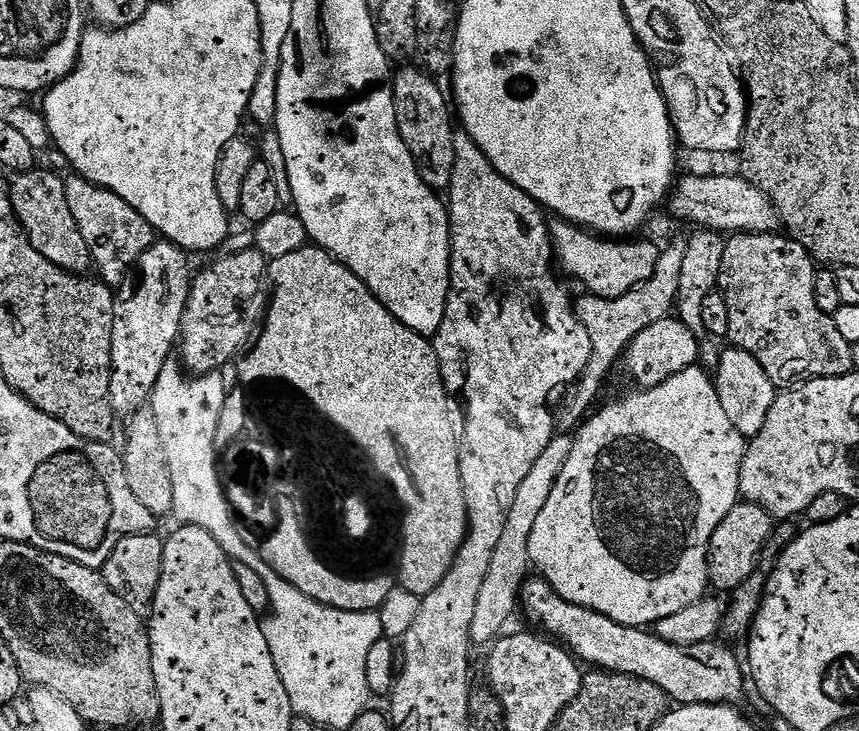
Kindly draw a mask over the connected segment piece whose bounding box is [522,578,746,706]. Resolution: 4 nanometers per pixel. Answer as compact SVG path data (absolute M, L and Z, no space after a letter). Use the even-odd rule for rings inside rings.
M529 578L524 581L522 612L525 612L538 627L545 628L540 630L559 641L576 657L577 661L585 665L592 664L588 666L596 670L617 672L623 676L654 682L654 686L662 689L668 695L669 701L677 705L736 706L741 703L739 700L745 699L746 672L742 667L741 657L739 660L727 648L729 647L727 643L716 644L715 639L694 646L680 646L674 642L666 642L658 638L655 631L631 628L614 622L594 610L571 604L566 598L558 595L543 578Z

